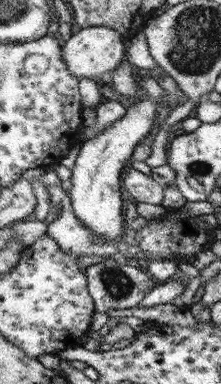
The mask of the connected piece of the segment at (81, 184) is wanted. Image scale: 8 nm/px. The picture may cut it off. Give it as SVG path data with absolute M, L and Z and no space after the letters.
M182 91L180 97L165 92L161 101L150 98L146 93L136 99L136 103L125 109L124 115L104 126L97 136L80 143L79 152L72 165L68 199L72 215L78 223L86 227L92 235L100 239L118 241L122 235L122 199L120 199L120 184L122 173L131 161L131 153L139 142L148 135L152 126L156 125L160 109L166 105L177 105L186 100Z

